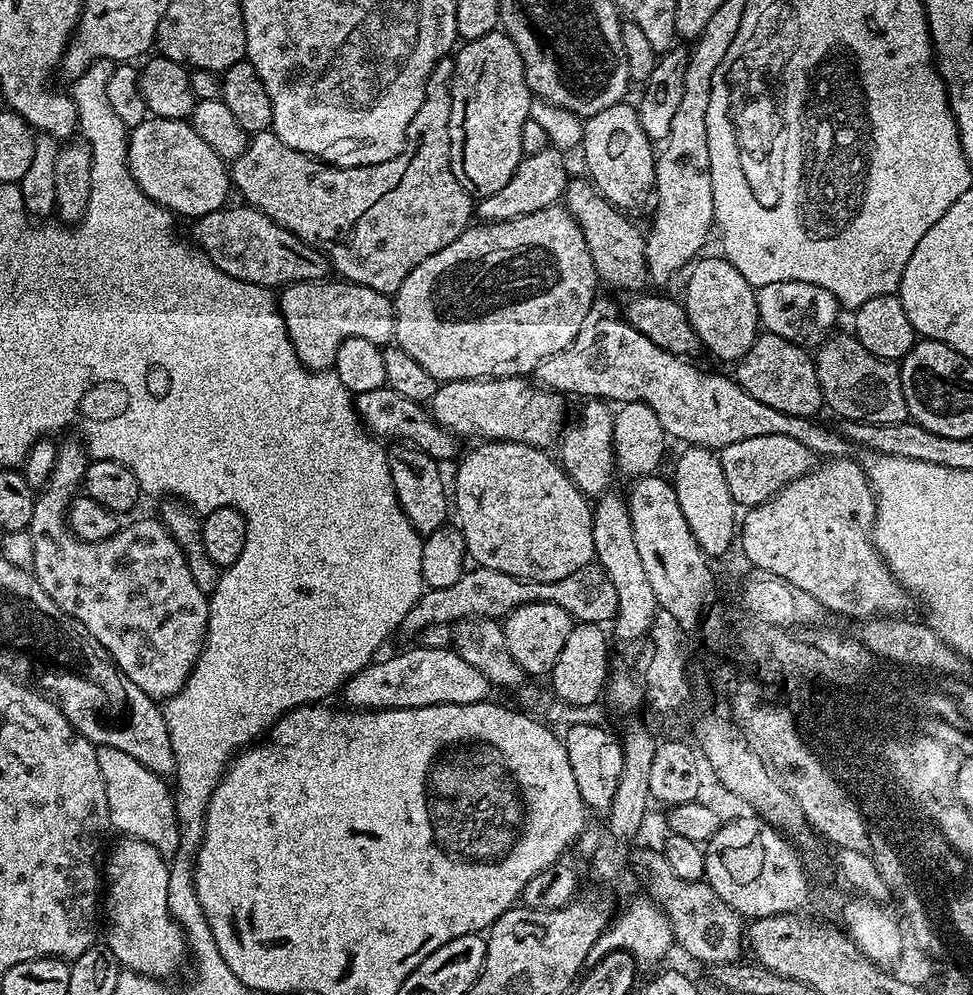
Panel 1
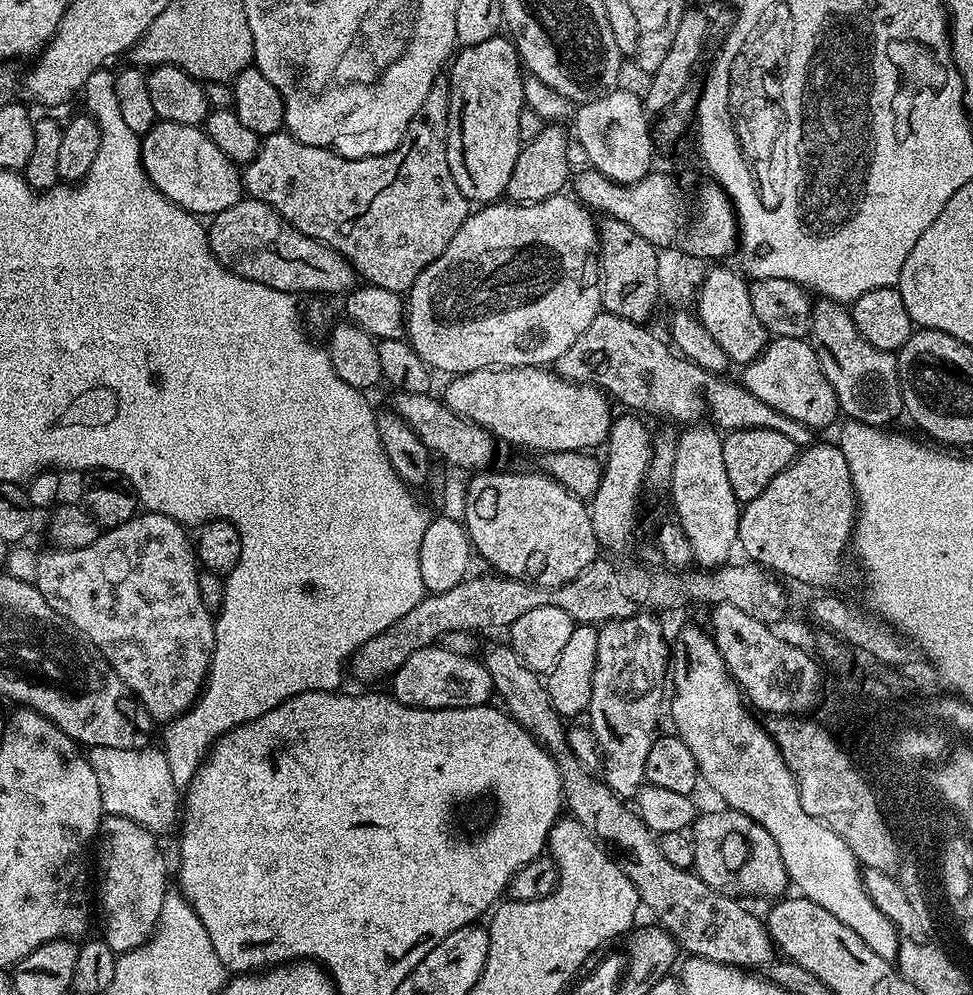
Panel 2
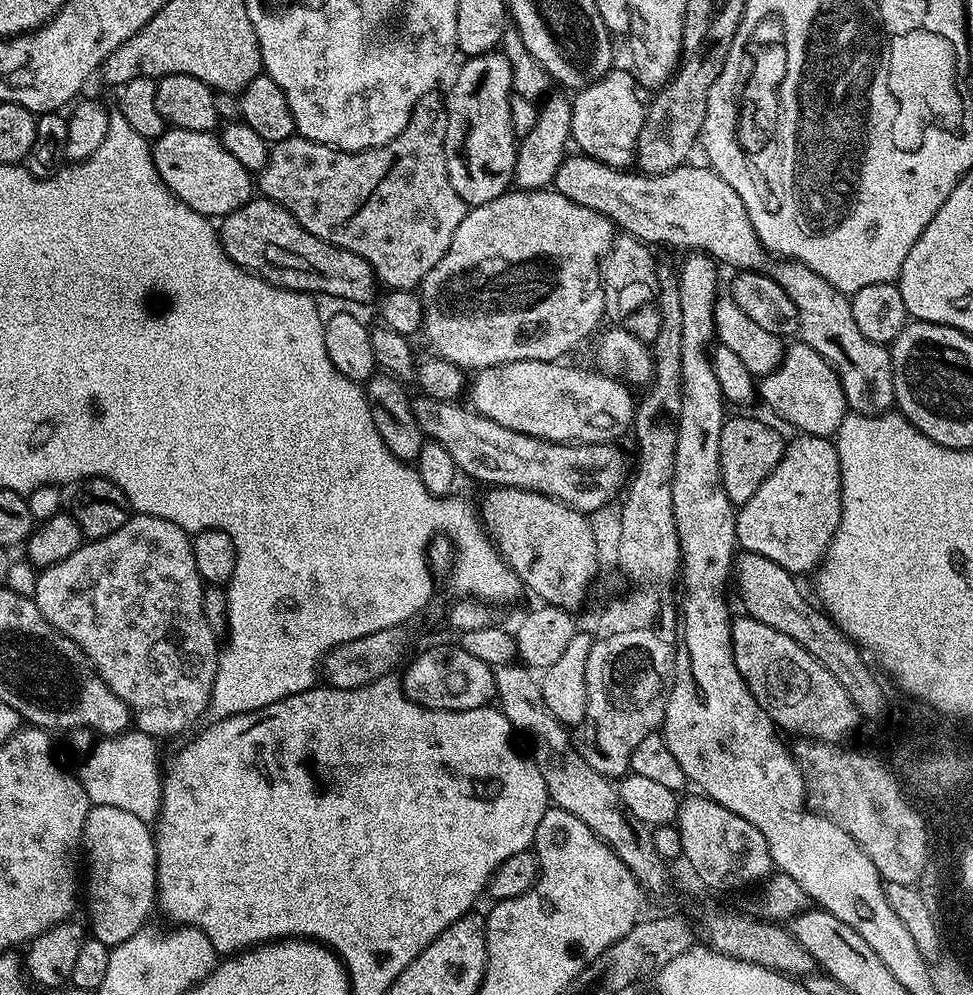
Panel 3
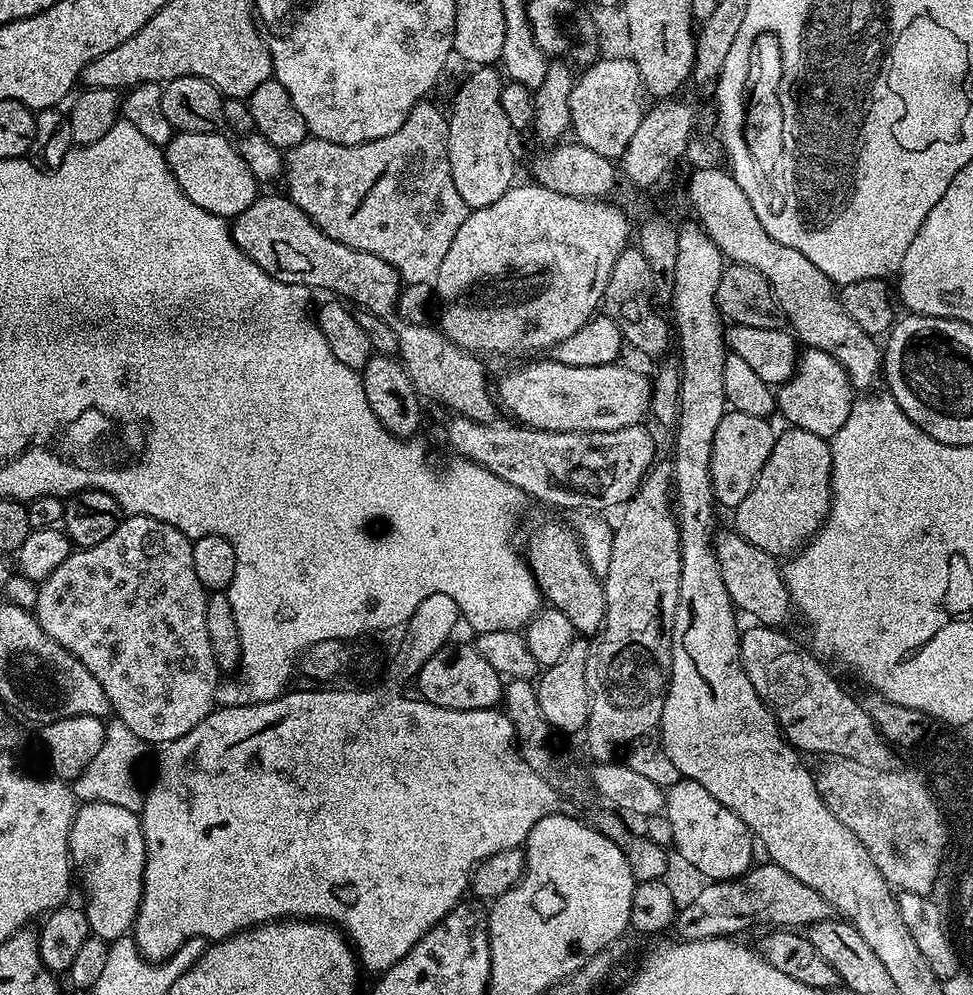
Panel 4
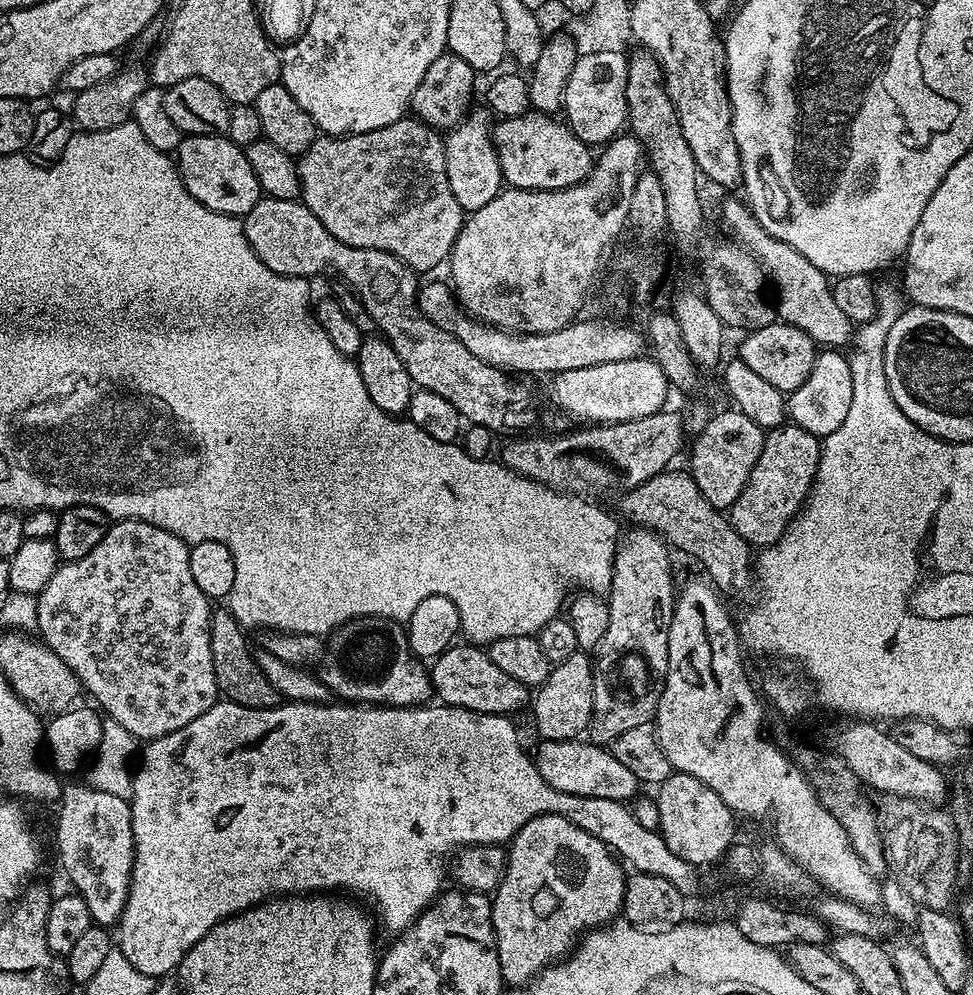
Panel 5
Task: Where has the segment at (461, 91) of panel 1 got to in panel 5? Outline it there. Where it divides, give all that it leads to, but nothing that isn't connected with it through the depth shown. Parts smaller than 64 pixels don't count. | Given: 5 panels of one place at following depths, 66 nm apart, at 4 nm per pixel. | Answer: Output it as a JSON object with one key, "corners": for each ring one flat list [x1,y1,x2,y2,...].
{"corners":[[473,111,459,126,451,129,444,141,446,178,450,178,450,190,454,190,458,206,462,206,468,214,486,206,486,202,490,202,502,191,504,184,500,154,492,141,493,121,488,121,487,111,475,112]]}

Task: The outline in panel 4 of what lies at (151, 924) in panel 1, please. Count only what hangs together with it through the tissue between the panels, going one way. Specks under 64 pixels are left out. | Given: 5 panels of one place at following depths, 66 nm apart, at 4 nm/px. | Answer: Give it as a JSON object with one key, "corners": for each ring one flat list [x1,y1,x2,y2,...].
{"corners":[[84,802,77,807,74,822,70,826,68,849,72,855,75,875,84,883,82,907,88,919,88,931,99,940,120,942,133,931,136,915,142,902,144,867,146,866,146,842,140,825,140,817,126,810,126,806,114,806,111,802]]}

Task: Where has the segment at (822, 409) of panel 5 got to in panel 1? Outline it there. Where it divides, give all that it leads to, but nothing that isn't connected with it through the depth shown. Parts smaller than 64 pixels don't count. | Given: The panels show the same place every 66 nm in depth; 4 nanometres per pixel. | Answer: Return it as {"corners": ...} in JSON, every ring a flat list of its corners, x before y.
{"corners":[[761,331,754,346,746,350,742,359,735,361,734,368,734,379,742,385,746,394,754,394,758,402,766,402,766,406,774,406,774,410,782,410,782,414,816,418,821,415,820,408,825,407,815,359,801,345,778,334]]}

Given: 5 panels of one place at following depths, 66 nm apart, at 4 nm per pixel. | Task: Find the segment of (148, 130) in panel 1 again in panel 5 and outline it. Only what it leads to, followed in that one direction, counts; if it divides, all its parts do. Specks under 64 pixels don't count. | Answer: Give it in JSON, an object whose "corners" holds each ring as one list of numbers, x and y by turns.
{"corners":[[227,135,184,136,174,159,186,190,190,190,202,206,218,214,243,218,260,201,258,178,254,178,254,170,250,170,250,162,246,162,244,148,229,140]]}

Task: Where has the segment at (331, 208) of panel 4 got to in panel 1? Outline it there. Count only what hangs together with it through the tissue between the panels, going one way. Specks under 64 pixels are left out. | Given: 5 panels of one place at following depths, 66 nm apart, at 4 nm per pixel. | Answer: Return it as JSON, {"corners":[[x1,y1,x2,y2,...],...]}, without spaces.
{"corners":[[445,58,439,60,434,66,434,70,430,70,430,78,426,82,426,94,422,98,422,106,418,106,418,114,414,114,414,118,408,127,406,142,402,146,400,153,394,158,390,158,381,164,340,168,336,164,325,164,324,161,316,159,315,156,307,156,304,152,299,152,290,146,286,146,286,142,282,142,282,138,278,138,275,132,271,130,258,132,249,139,243,154,236,160,231,161,230,180,234,185,235,191,237,188,248,199,245,201,251,207,257,208,259,212,266,214,274,222,278,222,278,226,290,230,298,238,302,238,302,242,306,242,311,248,318,249,328,259,331,271,337,277,343,278,349,284,361,284,362,286,370,286,370,290,378,290,385,294,395,294,398,286,402,286,406,274,410,274,410,270,414,270,414,266,418,266,418,262,426,262,426,258,430,258,430,254,438,254,438,250,450,246,450,242,454,242,454,238,461,236,474,220,473,197,469,196,467,190,460,185,458,178,454,178,454,170,450,166,450,130,448,127,450,126,452,75,454,74,455,65,455,59]]}

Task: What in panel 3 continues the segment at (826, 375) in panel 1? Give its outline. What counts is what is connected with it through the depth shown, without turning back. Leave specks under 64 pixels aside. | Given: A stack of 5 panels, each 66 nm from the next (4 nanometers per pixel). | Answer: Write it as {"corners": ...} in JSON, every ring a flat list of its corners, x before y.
{"corners":[[780,258,775,262,777,264,770,269,772,280,778,282,778,286,782,286,782,290,786,290,786,294,790,294,790,302,794,302,794,306,798,306,799,339,814,350,818,350,818,354,822,354,822,358,826,358,828,365,840,375,846,402,852,412,863,416,883,416,896,403,891,351,885,345,870,342,870,338,866,338,866,334,862,334,862,330,858,330,858,322,854,322,851,299,834,286,830,286,830,282,826,282,826,278,822,278,822,274,810,270,801,260]]}

